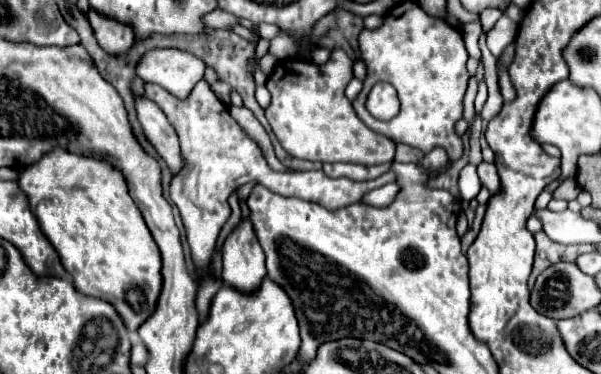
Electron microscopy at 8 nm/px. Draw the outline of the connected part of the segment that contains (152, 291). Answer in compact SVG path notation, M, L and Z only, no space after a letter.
M51 150L35 164L19 168L19 188L29 200L29 208L35 214L41 230L57 250L63 268L73 276L73 284L85 296L101 298L117 308L125 318L125 326L133 332L155 310L155 302L161 290L161 254L151 238L145 220L131 200L125 176L115 166L109 166L101 158L85 158L69 154L67 150Z

